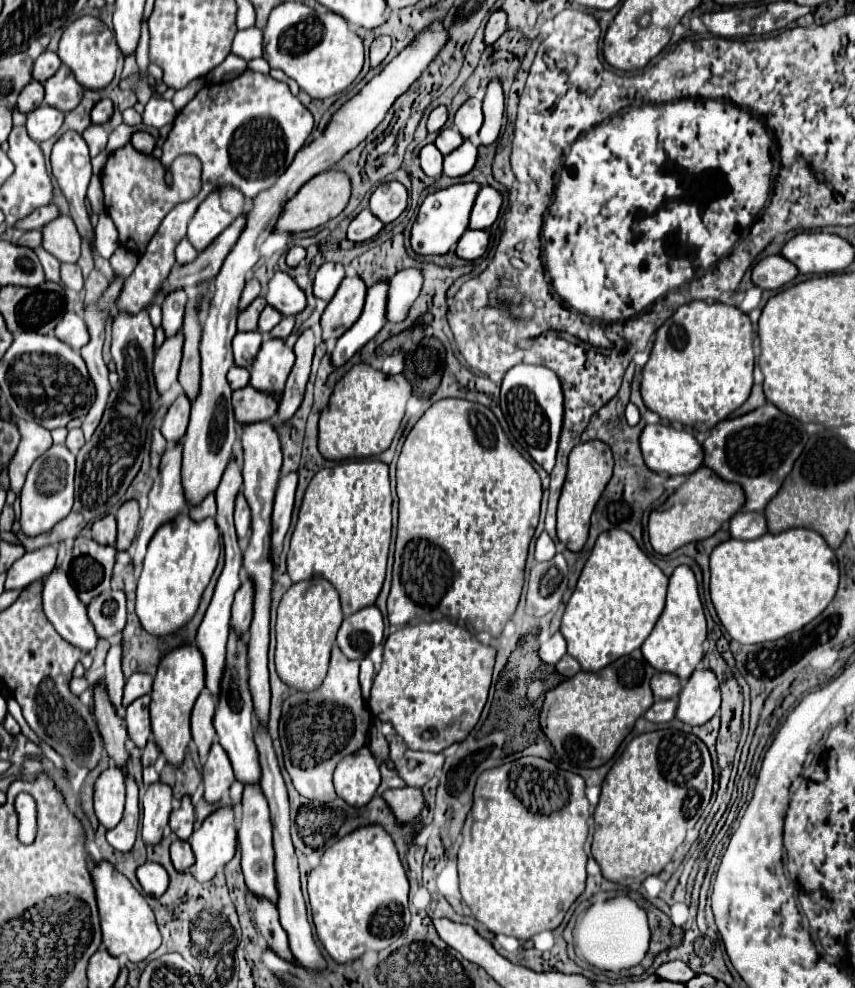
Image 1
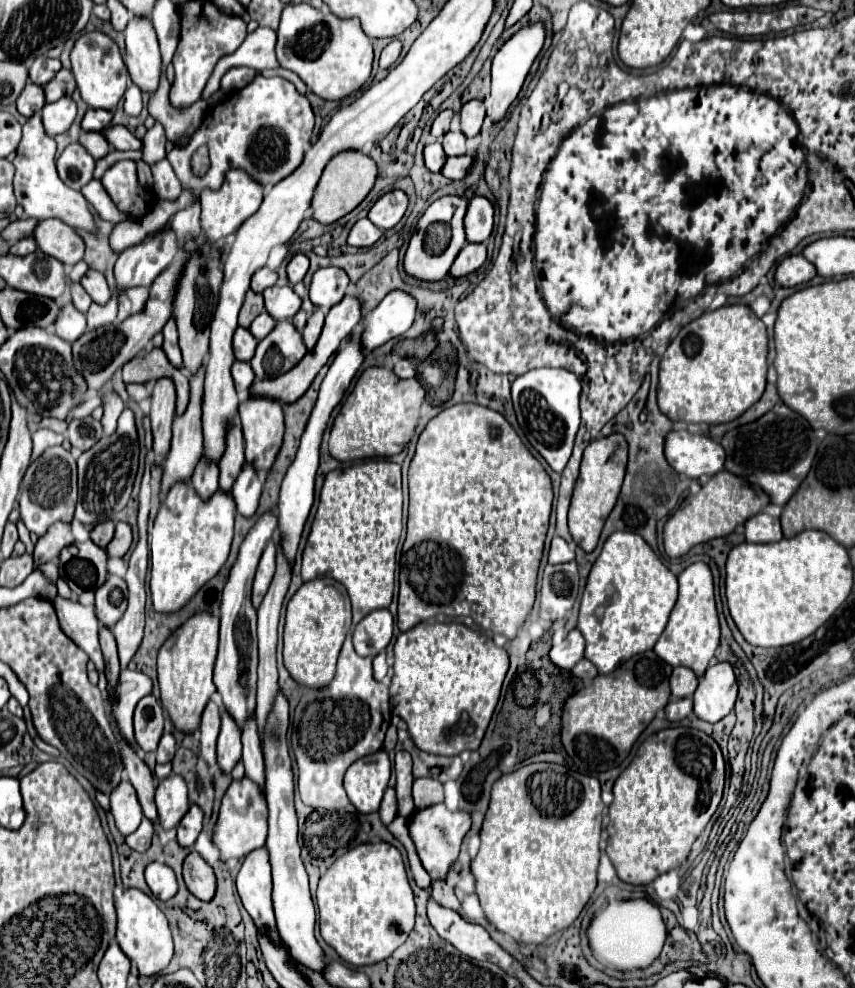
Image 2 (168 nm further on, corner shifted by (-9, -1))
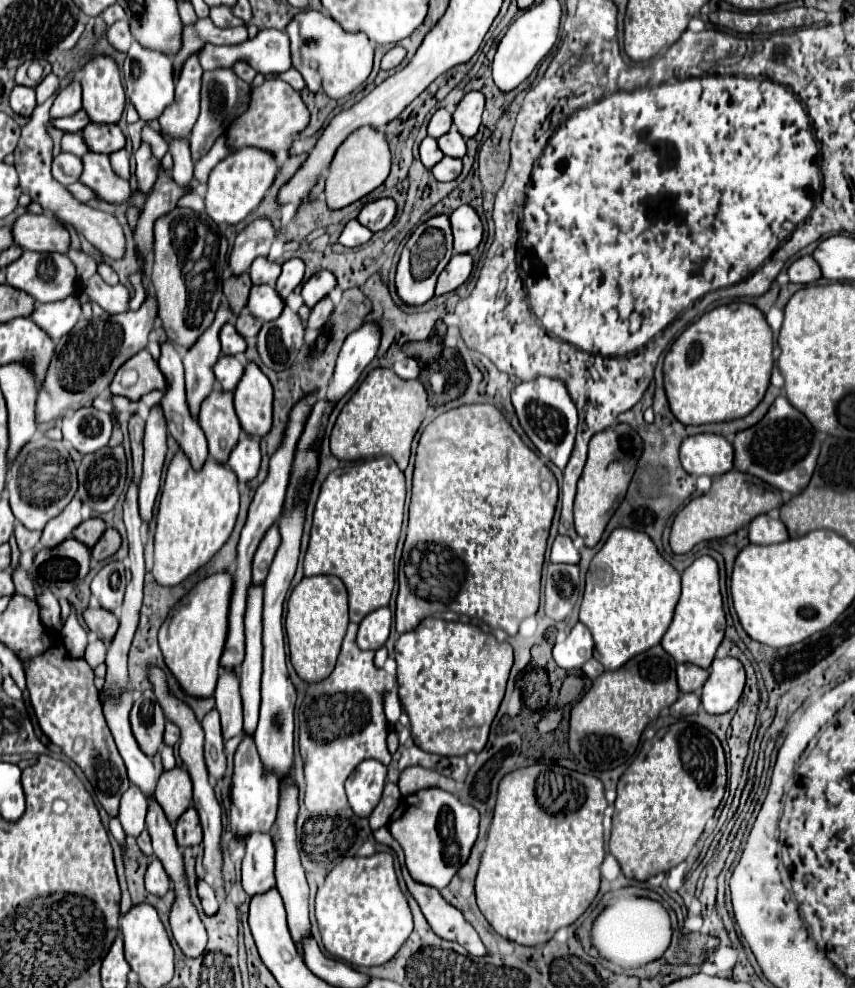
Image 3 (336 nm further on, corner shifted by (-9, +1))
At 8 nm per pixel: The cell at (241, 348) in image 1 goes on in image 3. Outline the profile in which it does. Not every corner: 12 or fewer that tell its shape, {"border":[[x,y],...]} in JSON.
{"border":[[232,323],[220,329],[224,355],[238,355],[246,351],[246,341]]}

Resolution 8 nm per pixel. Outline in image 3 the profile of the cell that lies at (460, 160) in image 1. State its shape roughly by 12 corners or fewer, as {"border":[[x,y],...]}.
{"border":[[444,157],[432,169],[438,181],[452,181],[462,171],[462,161]]}

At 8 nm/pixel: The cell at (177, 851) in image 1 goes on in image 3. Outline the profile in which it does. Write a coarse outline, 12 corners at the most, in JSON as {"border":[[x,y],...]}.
{"border":[[198,883],[198,895],[206,915],[216,915],[218,901],[214,889]]}

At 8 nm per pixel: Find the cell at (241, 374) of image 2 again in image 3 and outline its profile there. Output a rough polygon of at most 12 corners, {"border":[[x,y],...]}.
{"border":[[245,353],[222,355],[214,377],[224,391],[232,391],[242,377]]}

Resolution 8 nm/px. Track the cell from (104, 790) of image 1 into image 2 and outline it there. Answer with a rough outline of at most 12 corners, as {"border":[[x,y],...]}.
{"border":[[128,779],[110,795],[110,811],[118,831],[134,833],[142,807]]}

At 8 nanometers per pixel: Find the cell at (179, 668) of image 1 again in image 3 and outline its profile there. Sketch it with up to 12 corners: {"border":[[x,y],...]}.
{"border":[[234,577],[202,579],[158,641],[188,695],[216,689]]}

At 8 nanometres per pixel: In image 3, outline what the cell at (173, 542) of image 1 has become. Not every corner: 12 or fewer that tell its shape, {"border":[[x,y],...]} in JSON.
{"border":[[182,449],[166,469],[154,579],[178,585],[226,543],[234,471]]}

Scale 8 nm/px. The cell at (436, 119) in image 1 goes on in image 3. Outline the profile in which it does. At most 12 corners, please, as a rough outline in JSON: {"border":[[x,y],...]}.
{"border":[[438,109],[428,123],[428,135],[438,139],[448,133],[452,115]]}

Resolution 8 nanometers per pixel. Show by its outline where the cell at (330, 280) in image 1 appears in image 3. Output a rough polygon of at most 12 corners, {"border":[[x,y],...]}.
{"border":[[318,271],[304,287],[304,303],[312,309],[336,287],[330,271]]}

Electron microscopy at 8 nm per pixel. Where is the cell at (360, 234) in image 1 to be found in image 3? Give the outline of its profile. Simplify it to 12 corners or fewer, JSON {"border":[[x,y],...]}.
{"border":[[356,219],[348,221],[338,237],[344,247],[370,241],[372,233]]}

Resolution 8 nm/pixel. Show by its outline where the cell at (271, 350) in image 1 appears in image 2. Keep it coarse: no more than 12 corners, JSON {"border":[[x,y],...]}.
{"border":[[280,321],[250,365],[258,379],[288,373],[308,353],[302,335]]}

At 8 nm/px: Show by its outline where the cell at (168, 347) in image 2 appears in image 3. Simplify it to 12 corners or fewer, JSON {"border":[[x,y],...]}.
{"border":[[162,343],[160,401],[170,435],[194,469],[208,459],[206,437],[190,413],[178,349]]}

